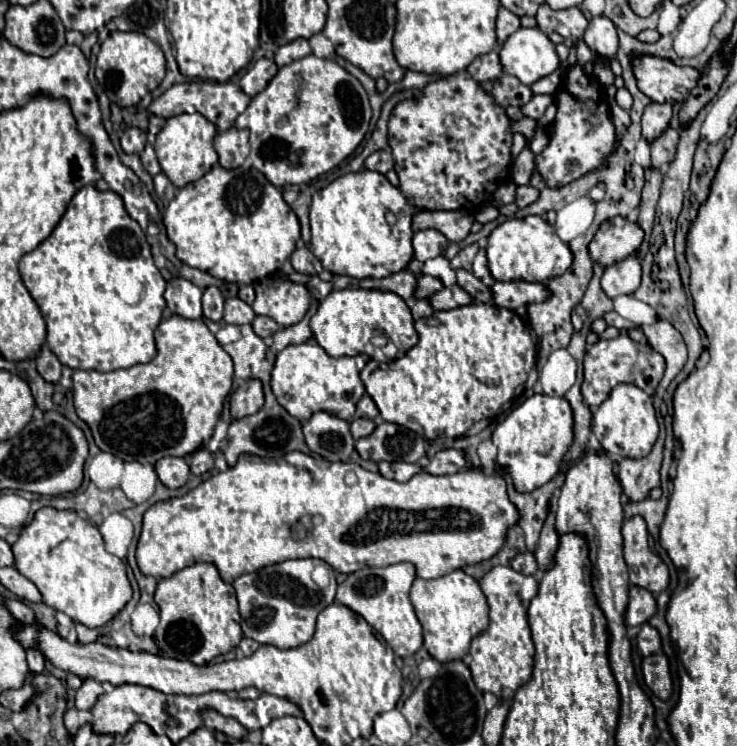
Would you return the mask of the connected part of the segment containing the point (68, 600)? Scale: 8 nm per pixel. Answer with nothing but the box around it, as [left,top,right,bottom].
[12,509,132,627]

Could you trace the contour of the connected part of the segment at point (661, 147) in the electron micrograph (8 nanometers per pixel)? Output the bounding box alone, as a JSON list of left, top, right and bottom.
[650,129,680,169]

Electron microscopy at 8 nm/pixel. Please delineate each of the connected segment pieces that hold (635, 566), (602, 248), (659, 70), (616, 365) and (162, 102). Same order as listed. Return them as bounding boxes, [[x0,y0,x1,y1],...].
[[622,515,668,595],[590,217,644,267],[632,57,700,103],[582,335,664,407],[146,81,250,131]]

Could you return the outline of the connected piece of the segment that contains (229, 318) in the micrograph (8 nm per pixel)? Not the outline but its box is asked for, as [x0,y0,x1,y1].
[224,297,256,325]

